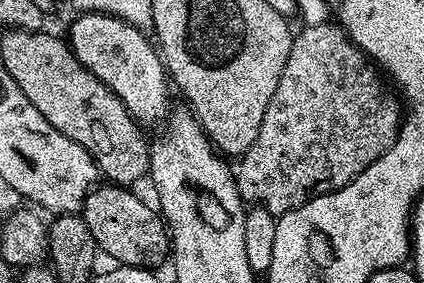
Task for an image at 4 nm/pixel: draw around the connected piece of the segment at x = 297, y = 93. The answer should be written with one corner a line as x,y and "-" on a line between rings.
340,24
305,25
302,30
302,33
298,32
293,38
291,55
287,55
287,67
283,67
283,75
279,75
279,87
275,87
275,95
271,95
271,103
267,103
267,115
263,115
263,127
259,127
259,135
255,135
255,143
251,143
251,147
246,153
241,154
235,165
237,190
241,200
252,203
254,206
264,206
274,215
291,211
295,207
307,203
312,197
319,196
320,193
334,193
336,189
341,189
347,183
351,183
351,179
355,179
355,175
359,175
367,167
371,167
371,163
375,163
375,159
379,159
379,155
383,155
391,148
397,138
397,132
401,130
403,120
402,106
396,96
393,98
389,94
390,86
387,84
386,78
379,72
378,66
369,60
369,56
349,38
349,34
341,28

